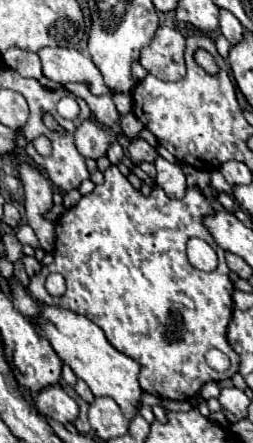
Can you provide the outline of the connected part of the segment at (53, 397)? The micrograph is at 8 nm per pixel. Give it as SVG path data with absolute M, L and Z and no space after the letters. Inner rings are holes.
M50 385L38 391L34 397L34 405L42 415L52 417L62 425L70 425L78 417L76 401L60 385Z

